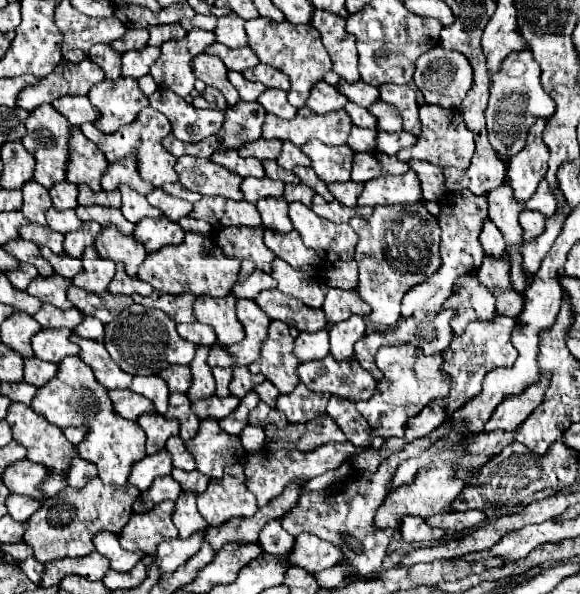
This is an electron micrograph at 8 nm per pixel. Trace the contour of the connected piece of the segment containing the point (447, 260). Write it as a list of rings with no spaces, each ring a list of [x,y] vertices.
[[[469,190],[457,192],[457,194],[447,194],[441,200],[441,214],[439,214],[439,226],[443,230],[441,236],[441,258],[443,264],[441,268],[421,286],[413,286],[401,302],[401,318],[409,318],[413,316],[417,310],[425,310],[425,312],[439,312],[443,302],[453,294],[455,282],[459,276],[473,272],[475,268],[481,266],[483,262],[483,248],[479,242],[479,232],[483,226],[483,220],[487,218],[487,200],[483,196],[475,196]]]

